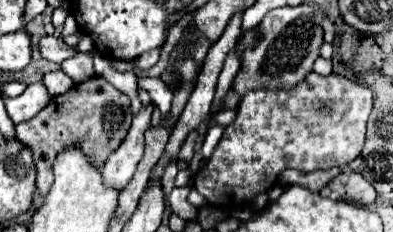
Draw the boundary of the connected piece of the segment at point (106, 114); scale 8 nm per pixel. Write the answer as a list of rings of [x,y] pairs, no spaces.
[[[96,76],[96,78],[90,78],[88,82],[76,84],[62,96],[54,96],[48,102],[48,106],[42,108],[34,118],[18,124],[16,136],[22,140],[22,144],[30,146],[34,152],[34,162],[38,168],[36,188],[40,196],[44,198],[54,182],[52,164],[62,150],[70,148],[72,144],[78,144],[80,150],[88,156],[88,160],[96,168],[102,168],[110,152],[114,152],[118,144],[122,144],[130,128],[130,122],[132,122],[130,100],[120,90],[116,90],[110,82]]]

